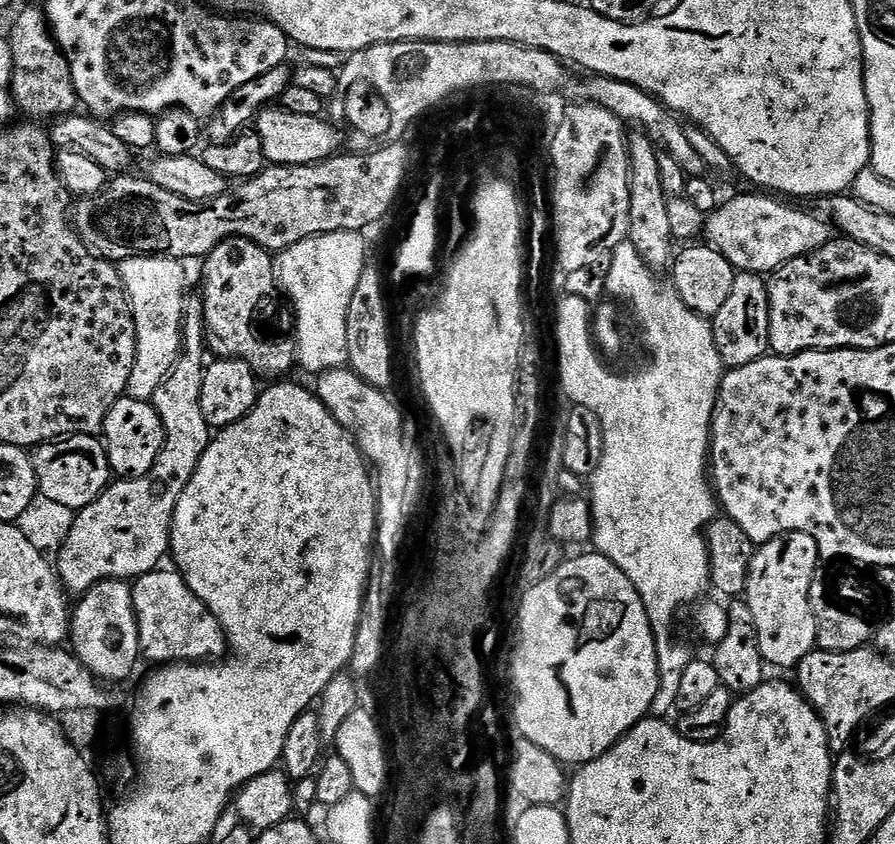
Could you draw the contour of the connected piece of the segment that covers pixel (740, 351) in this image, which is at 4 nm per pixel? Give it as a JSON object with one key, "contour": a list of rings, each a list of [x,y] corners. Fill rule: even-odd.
{"contour":[[[742,272],[734,278],[734,286],[730,289],[730,295],[726,298],[726,303],[722,305],[722,310],[711,317],[712,333],[714,342],[718,346],[718,354],[724,359],[725,365],[729,369],[741,368],[750,362],[760,360],[769,351],[768,331],[770,330],[770,314],[768,313],[768,285],[763,275],[754,272]]]}

